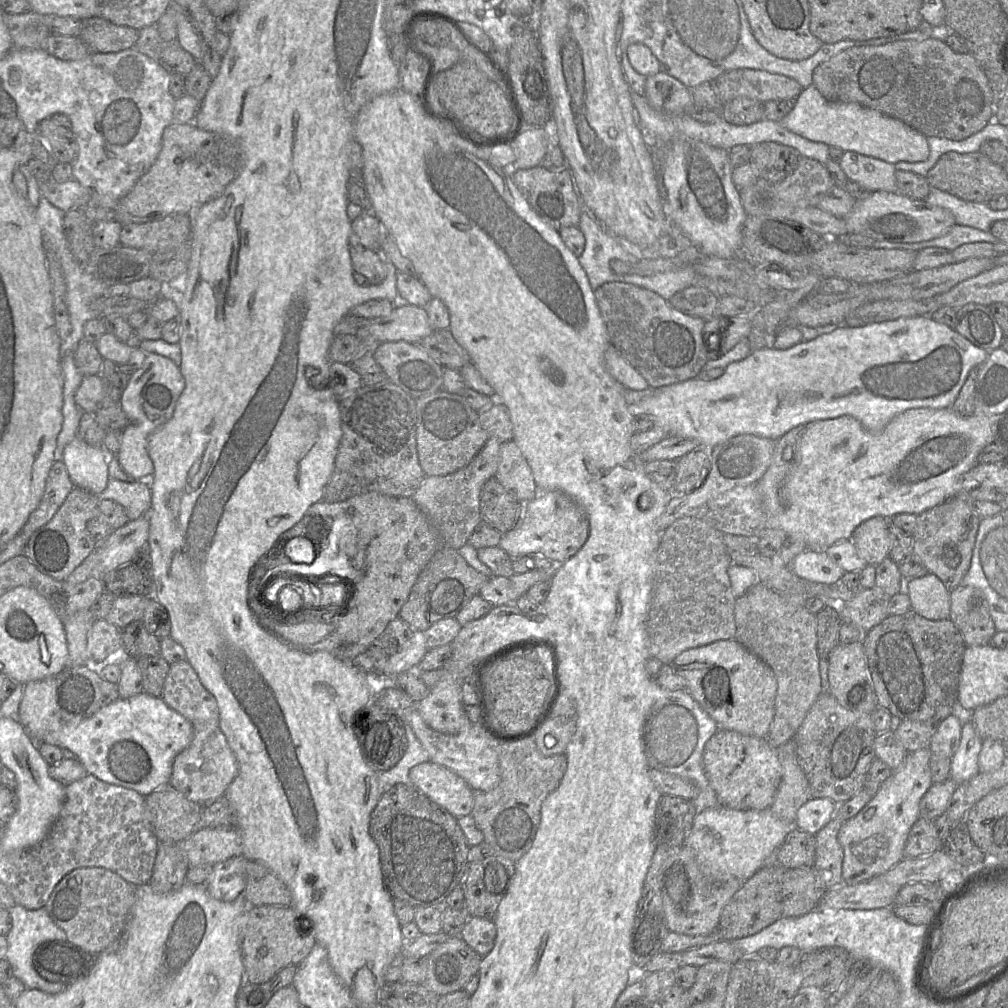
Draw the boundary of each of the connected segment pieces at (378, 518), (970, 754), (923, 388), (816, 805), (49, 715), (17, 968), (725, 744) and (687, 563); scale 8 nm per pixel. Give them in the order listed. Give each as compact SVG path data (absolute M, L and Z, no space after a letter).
M367 492L360 495L356 495L351 497L347 500L341 502L327 502L325 500L321 500L312 504L305 514L303 515L302 519L295 524L292 528L284 532L276 541L276 543L272 546L272 548L266 552L266 584L269 583L272 579L278 578L276 576L271 577L272 574L277 572L277 569L288 569L290 573L285 572L277 572L277 576L287 576L291 578L299 577L301 574L305 574L308 576L321 576L321 575L337 575L339 577L344 578L345 580L341 580L343 585L346 587L347 590L347 598L353 596L353 599L349 603L347 607L340 608L337 610L333 610L330 612L324 612L323 614L323 622L324 624L332 624L334 626L333 632L324 640L308 645L308 646L297 646L299 649L308 651L308 652L315 652L315 651L325 651L333 655L334 657L344 661L344 662L351 662L354 660L359 654L366 651L372 644L376 643L380 635L383 633L384 629L386 628L387 624L393 620L394 618L398 617L399 611L405 602L408 599L408 596L411 592L413 585L415 584L418 576L425 568L425 566L429 563L433 555L441 549L443 546L443 541L428 520L426 515L419 509L419 507L414 503L412 498L403 498L403 497L391 497L382 495L377 492Z
M971 721L962 725L960 744L951 759L950 770L950 778L957 785L970 780L980 772L978 758L982 741Z
M929 315L898 318L896 320L870 323L859 327L839 325L838 328L830 333L822 334L810 341L802 341L785 350L763 348L754 351L747 358L730 363L724 369L723 375L717 379L705 381L695 377L680 383L655 389L650 396L644 398L640 402L628 405L628 411L633 417L649 415L652 417L654 426L662 428L668 436L678 436L694 440L700 445L699 448L706 450L740 434L752 434L777 441L780 437L797 426L813 421L834 419L843 415L854 417L867 431L877 433L882 431L895 416L906 410L924 407L933 409L950 408L956 400L970 372L975 371L979 365L984 363L988 355L989 352L975 346L949 326L936 322Z
M812 797L797 811L795 827L815 835L834 817L837 808L831 799Z
M56 677L24 685L17 719L36 742L59 730L64 722L56 700Z
M16 904L9 909L9 913L12 919L12 927L6 935L8 950L5 959L12 966L13 976L22 981L26 989L37 989L49 994L63 992L68 984L52 983L41 978L34 968L33 955L36 948L43 942L67 940L66 933L55 924L45 907L37 910L28 910Z
M719 729L706 743L703 766L709 782L722 806L738 810L763 810L774 802L782 780L782 766L777 748L770 745L767 738L744 735L736 731Z
M683 517L661 533L647 615L650 657L672 664L685 650L734 639L735 602L728 569L732 564L723 532L695 517Z

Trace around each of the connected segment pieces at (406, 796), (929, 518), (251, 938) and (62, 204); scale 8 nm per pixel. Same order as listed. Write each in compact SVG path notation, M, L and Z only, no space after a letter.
M396 784L382 793L371 813L369 831L379 848L384 888L392 898L406 901L414 908L443 905L446 897L462 885L470 865L470 846L458 819L413 784Z
M960 497L951 498L917 515L915 529L910 534L912 552L928 573L937 576L949 592L960 586L969 570L980 520L969 502Z
M291 905L248 906L241 917L240 947L244 965L244 981L258 984L274 976L281 969L298 966L312 950L316 940L312 933L306 932L303 917L298 915Z
M52 180L39 185L43 198L46 198L56 208L69 211L77 207L88 207L90 191L76 180L57 183Z

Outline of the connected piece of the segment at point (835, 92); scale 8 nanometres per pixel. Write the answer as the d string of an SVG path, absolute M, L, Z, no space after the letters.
M928 38L926 40L901 40L894 41L883 45L869 45L848 48L830 59L820 63L814 70L812 75L813 85L820 94L829 101L835 102L854 102L863 106L878 110L879 112L897 118L924 134L926 137L940 137L950 140L960 141L982 130L990 121L994 120L994 95L989 84L988 78L982 68L979 66L975 58L970 53L956 53L945 42Z

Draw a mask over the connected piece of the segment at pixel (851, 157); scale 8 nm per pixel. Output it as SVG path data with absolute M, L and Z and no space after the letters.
M844 151L838 162L849 180L857 182L869 192L897 193L894 164L854 151Z

